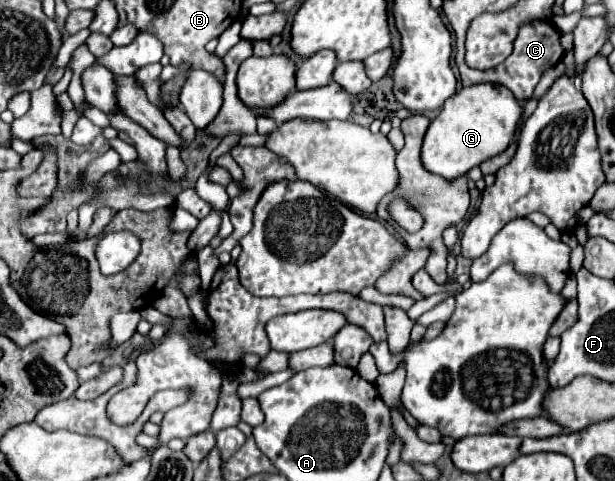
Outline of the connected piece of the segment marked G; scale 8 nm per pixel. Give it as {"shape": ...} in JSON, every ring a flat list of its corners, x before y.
{"shape":[[491,83,463,87,445,101,441,113,431,121,421,147,421,163,429,173,453,181,467,175,469,169,481,165,485,159,505,151,515,135,515,125,521,117,521,105,513,93]]}

